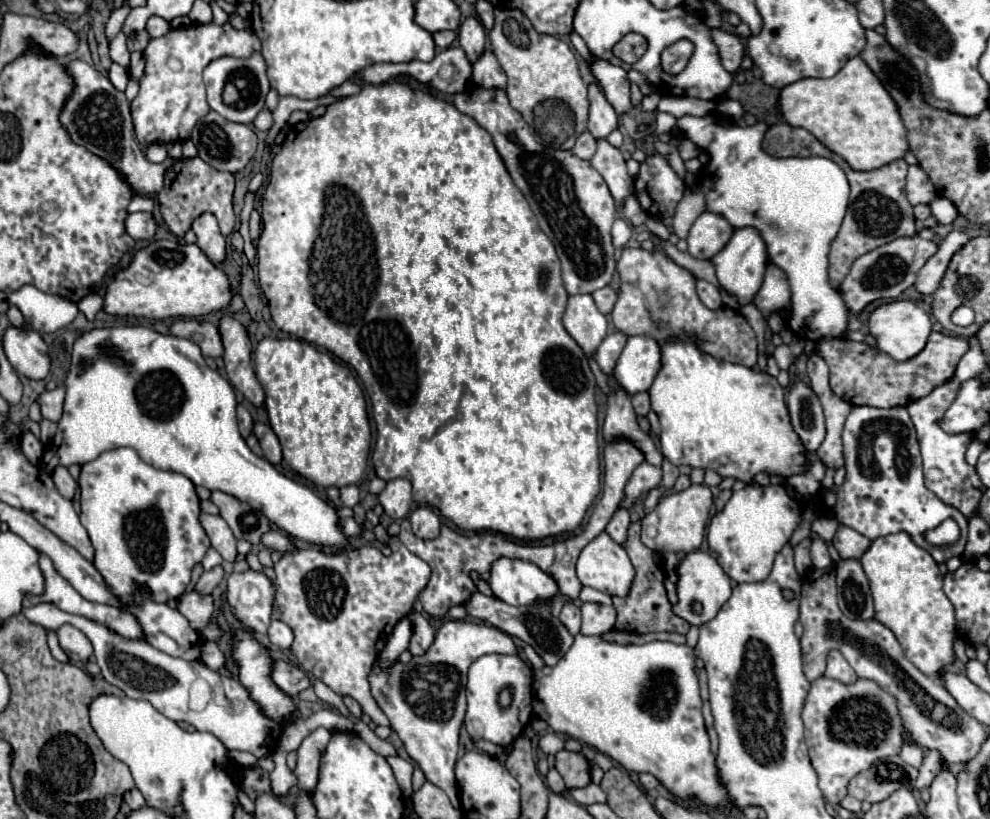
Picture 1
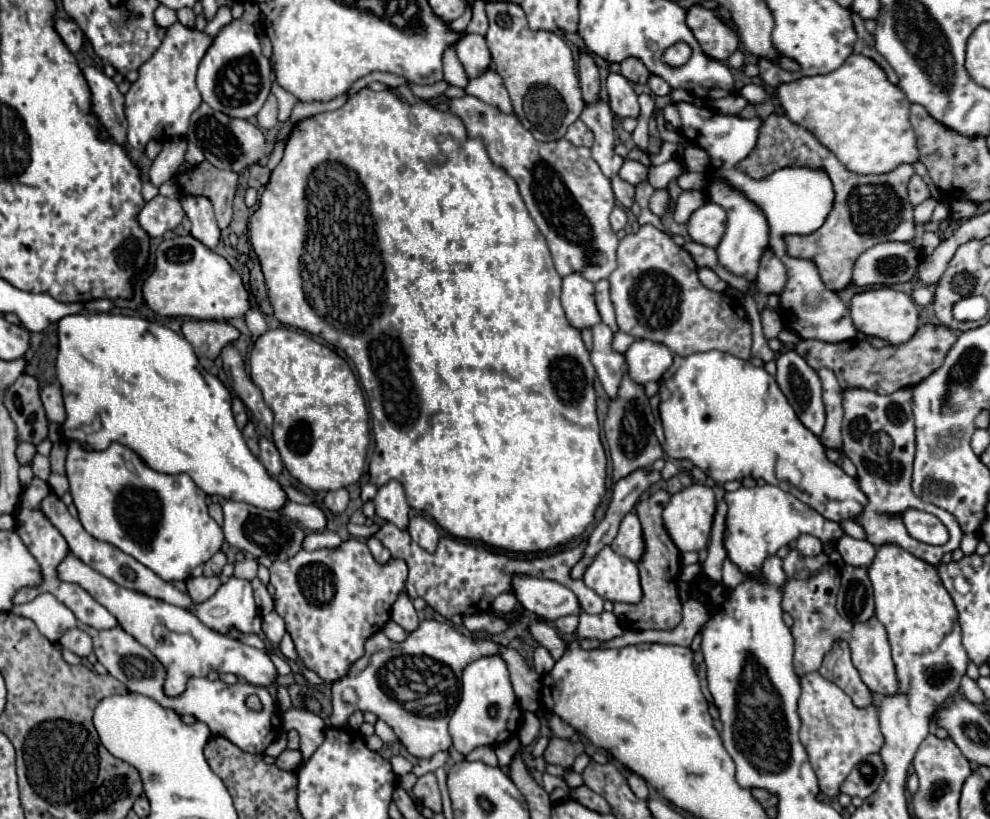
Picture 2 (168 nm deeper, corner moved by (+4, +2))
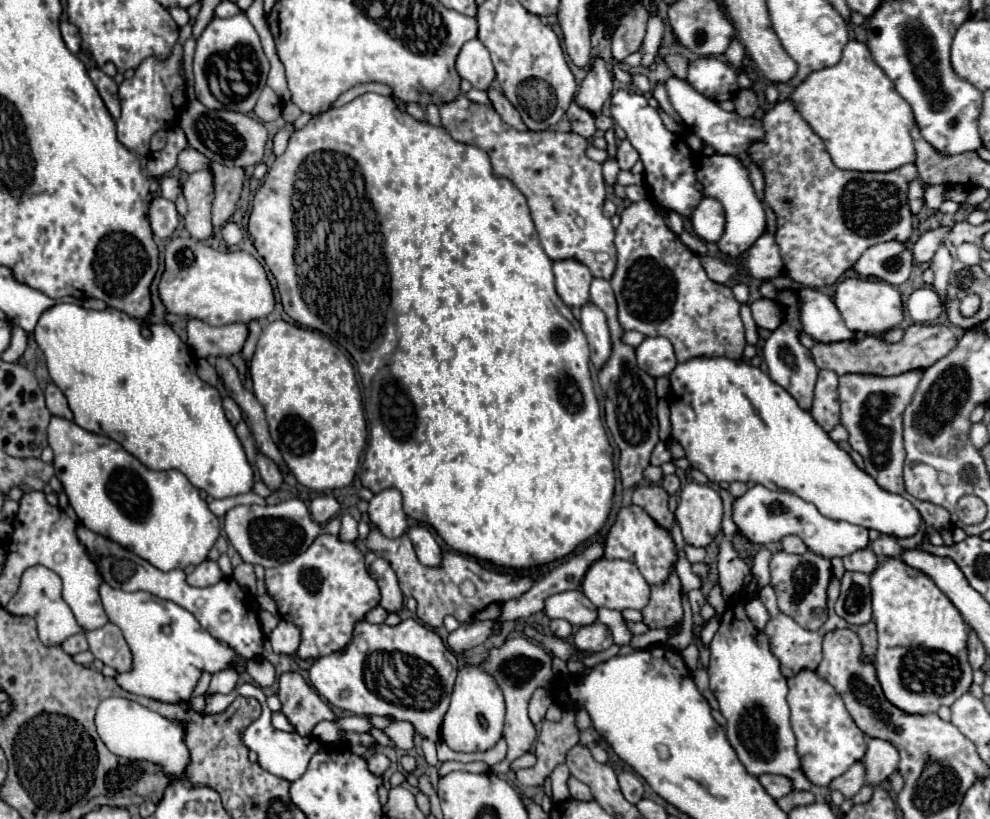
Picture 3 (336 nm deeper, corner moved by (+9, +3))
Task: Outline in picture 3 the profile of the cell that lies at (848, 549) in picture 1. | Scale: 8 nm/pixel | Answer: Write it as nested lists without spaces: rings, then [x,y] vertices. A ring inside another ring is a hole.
[[[870,548],[856,550],[856,552],[848,554],[848,556],[844,556],[842,560],[844,560],[846,570],[864,572],[864,574],[870,574],[876,568],[876,564],[878,564],[878,558],[876,558],[876,554]]]

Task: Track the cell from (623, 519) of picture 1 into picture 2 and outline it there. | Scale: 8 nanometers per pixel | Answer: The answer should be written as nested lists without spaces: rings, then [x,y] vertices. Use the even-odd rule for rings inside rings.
[[[627,513],[625,519],[621,521],[619,533],[611,543],[611,549],[617,555],[623,555],[627,559],[631,559],[633,563],[639,563],[643,553],[645,553],[645,541],[643,541],[643,529],[639,523],[637,513]]]

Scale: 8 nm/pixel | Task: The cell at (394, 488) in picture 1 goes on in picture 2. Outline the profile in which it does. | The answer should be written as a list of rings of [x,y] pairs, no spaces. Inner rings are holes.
[[[389,481],[387,485],[379,487],[373,499],[377,517],[397,525],[399,529],[407,529],[409,525],[409,505],[405,501],[405,491],[399,481]]]

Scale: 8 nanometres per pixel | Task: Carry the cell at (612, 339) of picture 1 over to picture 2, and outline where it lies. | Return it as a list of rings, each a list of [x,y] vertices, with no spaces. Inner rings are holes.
[[[619,331],[619,333],[615,333],[615,337],[613,337],[613,349],[619,351],[619,353],[625,353],[633,341],[635,341],[633,335],[627,335],[627,333],[621,333],[621,331]]]

